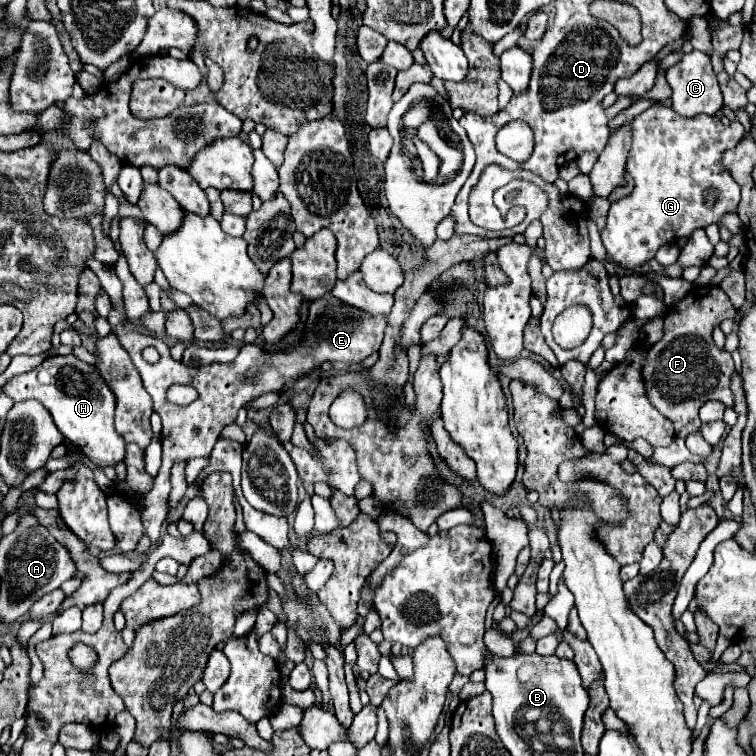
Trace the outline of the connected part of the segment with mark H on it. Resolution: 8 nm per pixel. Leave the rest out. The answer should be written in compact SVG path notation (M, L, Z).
M75 354L49 356L35 370L17 374L11 380L7 380L1 390L9 398L13 398L13 402L39 400L51 412L55 426L59 428L63 438L69 440L73 446L79 446L79 450L93 464L105 468L105 466L115 466L117 462L123 460L125 442L115 432L115 426L113 426L117 398L113 396L109 384L101 378L99 370L79 360Z

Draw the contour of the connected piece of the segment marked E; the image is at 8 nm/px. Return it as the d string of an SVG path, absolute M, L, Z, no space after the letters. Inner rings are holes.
M333 294L313 300L313 308L309 308L309 320L303 330L303 338L299 346L287 350L267 350L259 344L245 344L239 350L239 356L229 364L205 364L205 366L185 366L183 362L175 362L169 356L169 346L153 336L131 332L125 328L117 328L117 336L123 348L129 352L135 368L143 378L143 386L153 398L153 408L163 420L161 444L163 444L163 464L155 478L151 492L141 498L141 518L145 532L151 542L159 540L161 524L165 522L167 498L171 492L171 468L179 460L191 460L199 456L209 456L215 442L219 440L221 428L235 422L237 412L253 398L259 398L267 392L281 394L289 382L297 382L307 376L311 370L317 370L323 362L337 362L337 370L359 364L367 356L379 350L383 342L383 332L387 328L387 316L371 316L359 308L343 304ZM145 346L155 346L161 354L157 364L147 364L141 356ZM171 384L189 384L199 390L199 398L189 406L175 406L165 400L165 392Z

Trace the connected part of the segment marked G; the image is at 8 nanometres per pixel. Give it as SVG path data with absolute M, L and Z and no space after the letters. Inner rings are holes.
M667 104L651 106L649 110L639 114L631 126L633 126L633 146L627 158L627 172L635 180L635 190L617 202L611 202L607 226L601 232L601 240L615 264L621 264L625 268L639 268L655 256L659 246L675 242L681 236L689 236L697 228L715 224L725 212L735 212L741 198L739 184L721 164L721 154L727 148L737 146L737 142L745 134L745 128L739 120L733 120L729 126L723 126L719 118L707 114L685 118L673 112L673 108L669 108ZM709 190L715 190L717 194L713 206L707 206Z

